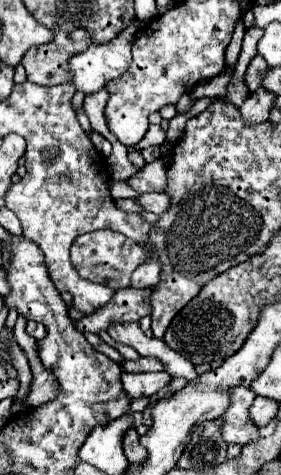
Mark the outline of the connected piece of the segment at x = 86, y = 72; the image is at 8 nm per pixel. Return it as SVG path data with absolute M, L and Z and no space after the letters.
M134 20L134 22L132 22L120 36L116 36L112 42L100 44L100 46L90 46L86 52L72 56L72 60L68 60L68 72L72 74L68 82L70 82L76 90L82 90L82 92L88 96L88 94L94 94L94 92L102 90L108 80L122 76L122 74L128 70L130 62L132 62L130 48L132 48L132 42L134 42L136 36L138 36L138 30L140 30L140 22Z

